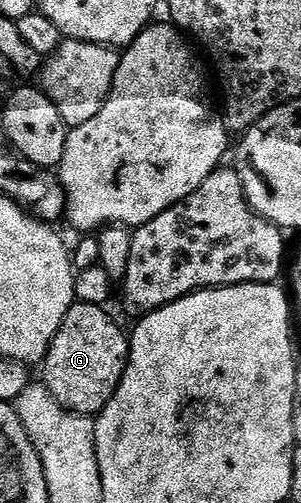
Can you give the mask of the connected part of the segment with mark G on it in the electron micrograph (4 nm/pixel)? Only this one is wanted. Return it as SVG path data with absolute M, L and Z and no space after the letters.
M74 302L63 318L42 363L45 378L42 380L43 385L58 399L75 398L73 405L80 410L90 410L94 398L111 398L128 363L131 346L129 337L108 312L105 307Z

